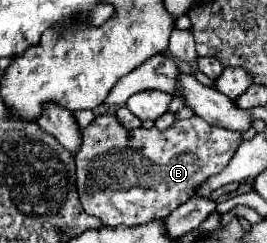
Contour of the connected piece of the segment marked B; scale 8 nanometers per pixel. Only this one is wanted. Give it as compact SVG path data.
M101 115L95 117L89 129L81 129L81 135L83 135L83 143L75 155L77 191L83 209L89 215L101 219L105 227L119 227L119 225L137 227L153 219L167 217L173 209L177 209L179 205L183 205L187 199L193 197L197 185L205 183L211 175L225 169L225 165L235 155L237 147L243 143L241 131L211 127L207 121L201 121L199 117L175 121L165 131L159 131L157 127L151 129L139 127L127 131L121 129L121 125L117 125L117 119L113 115Z

